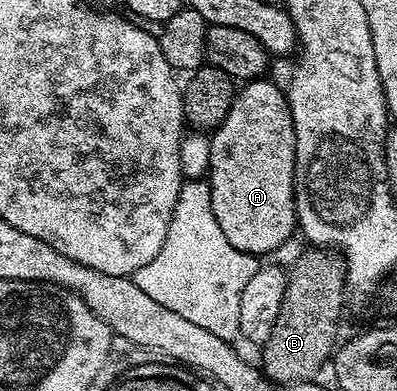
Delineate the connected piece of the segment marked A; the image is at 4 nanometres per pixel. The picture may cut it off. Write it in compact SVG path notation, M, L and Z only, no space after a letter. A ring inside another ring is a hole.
M262 77L246 82L236 92L226 119L212 132L209 141L211 145L211 161L209 162L207 176L207 182L211 189L211 209L215 213L215 221L219 221L219 229L223 229L223 237L227 237L227 241L231 241L231 245L235 245L235 249L258 257L264 257L268 251L273 251L276 247L283 246L292 237L293 231L295 235L295 228L298 226L297 206L293 200L293 174L295 173L295 129L293 128L293 118L291 117L291 109L289 108L286 92L282 88L280 91L275 84L268 83L267 80L268 78Z

